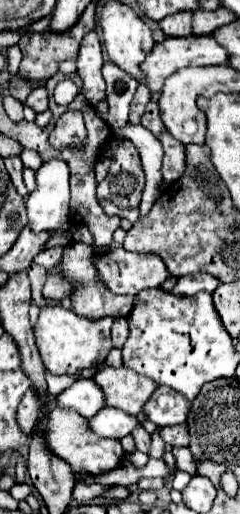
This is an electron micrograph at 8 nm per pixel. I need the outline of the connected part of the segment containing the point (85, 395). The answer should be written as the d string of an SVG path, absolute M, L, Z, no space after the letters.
M77 380L73 386L55 396L55 406L73 408L83 418L91 418L103 408L103 392L93 380Z

